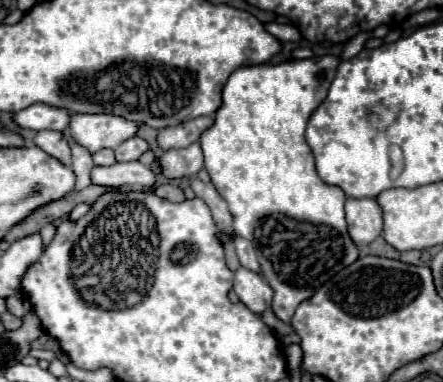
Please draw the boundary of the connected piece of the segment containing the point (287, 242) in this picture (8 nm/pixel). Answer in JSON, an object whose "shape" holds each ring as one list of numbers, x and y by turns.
{"shape":[[317,56,311,60,287,60,281,64,243,66,235,70,223,88,223,106,215,112,215,124,203,132,201,148,205,154,205,170,213,186,229,204,233,216,233,232,247,238,261,264,261,274,273,288,273,312,283,322,291,322,297,306,309,300,317,286,323,286,337,272,359,258,359,248,351,240,345,224,345,192,339,186,325,184,315,168,315,158,305,140,307,118,311,110,323,102,339,58]]}

